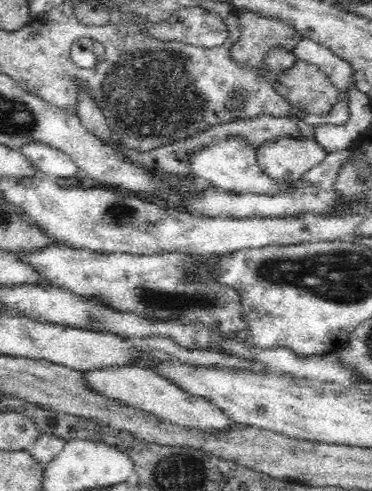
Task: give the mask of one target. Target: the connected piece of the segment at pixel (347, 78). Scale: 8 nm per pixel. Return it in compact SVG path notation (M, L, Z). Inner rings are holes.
M305 38L293 52L295 61L307 61L317 65L329 77L331 84L339 90L339 95L346 94L353 85L355 75L353 76L352 62L339 57L328 47Z

